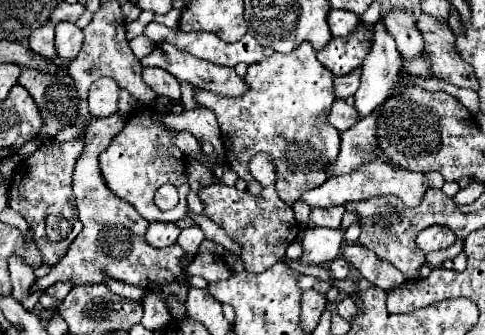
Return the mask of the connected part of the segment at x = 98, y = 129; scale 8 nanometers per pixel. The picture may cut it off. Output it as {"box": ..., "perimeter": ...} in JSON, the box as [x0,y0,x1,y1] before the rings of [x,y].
{"box":[32,113,190,301],"perimeter":[[[114,113],[106,119],[92,119],[88,133],[84,137],[84,151],[78,157],[76,169],[74,169],[74,197],[76,207],[80,213],[80,221],[84,229],[72,241],[68,253],[52,265],[50,273],[32,285],[34,291],[44,291],[54,283],[66,283],[72,281],[74,285],[88,285],[88,283],[104,283],[106,277],[112,277],[116,281],[130,283],[140,289],[154,291],[162,301],[168,301],[170,295],[174,295],[178,301],[186,301],[190,283],[188,275],[184,275],[182,267],[182,247],[178,243],[166,247],[166,249],[154,249],[144,241],[144,233],[148,227],[148,221],[142,219],[132,205],[122,201],[120,197],[112,195],[112,191],[106,187],[100,169],[98,169],[98,155],[110,145],[112,137],[120,133],[124,127],[126,117],[120,113]]]}

